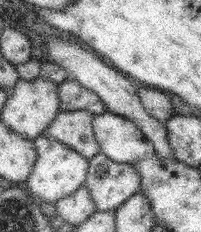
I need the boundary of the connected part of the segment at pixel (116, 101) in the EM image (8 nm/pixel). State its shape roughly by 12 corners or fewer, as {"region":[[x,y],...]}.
{"region":[[42,36],[45,60],[130,119],[157,155],[175,158],[166,124],[139,86],[79,41]]}

